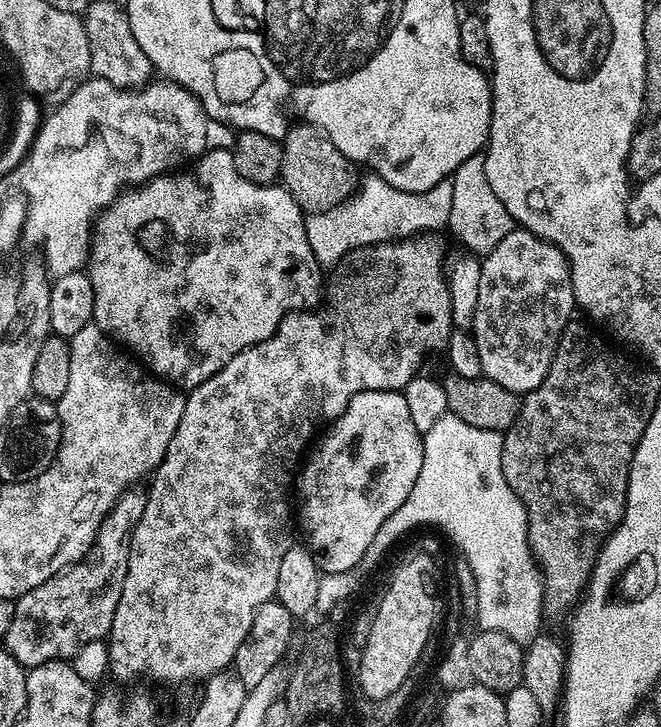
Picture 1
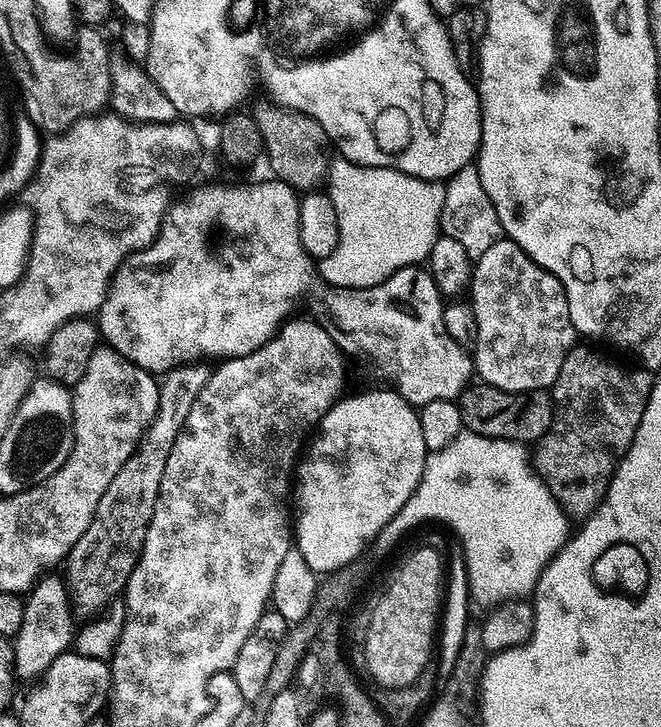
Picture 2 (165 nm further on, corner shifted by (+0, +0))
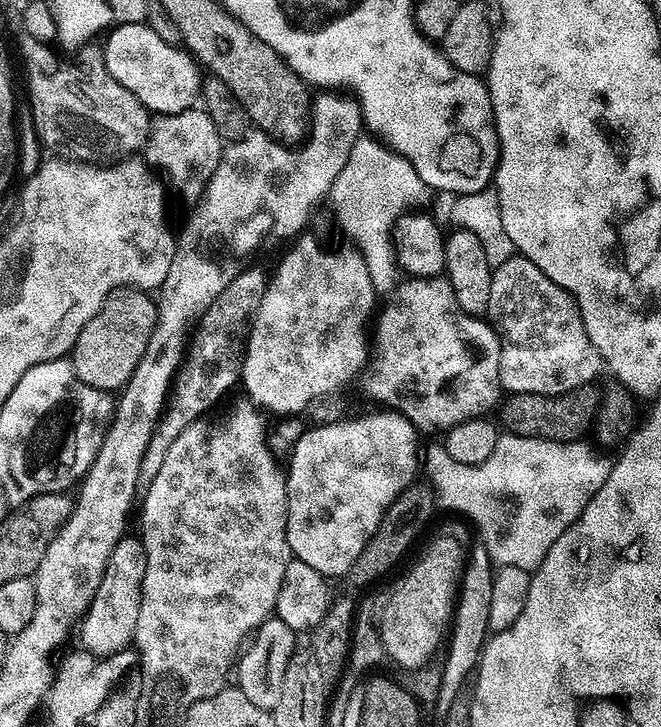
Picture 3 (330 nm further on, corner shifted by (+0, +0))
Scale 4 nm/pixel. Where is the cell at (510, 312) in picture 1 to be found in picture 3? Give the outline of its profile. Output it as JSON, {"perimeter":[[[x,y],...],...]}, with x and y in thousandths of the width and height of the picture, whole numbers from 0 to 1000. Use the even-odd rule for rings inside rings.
{"perimeter":[[[779,349],[769,359],[746,367],[735,435],[756,466],[753,520],[764,541],[843,545],[870,534],[891,532],[896,521],[911,512],[908,488],[905,481],[899,481],[899,470],[893,470],[893,459],[887,459],[887,448],[880,448],[880,432],[870,410],[850,399],[850,393],[826,382],[826,377],[820,377],[820,371],[814,371],[814,366],[794,352]]]}

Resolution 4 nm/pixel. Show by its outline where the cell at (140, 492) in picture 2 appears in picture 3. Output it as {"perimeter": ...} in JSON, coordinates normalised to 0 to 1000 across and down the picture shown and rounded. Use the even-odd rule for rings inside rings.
{"perimeter":[[[375,369],[349,381],[346,392],[336,404],[324,411],[322,420],[293,451],[271,512],[259,528],[247,572],[238,580],[231,601],[221,613],[221,624],[215,629],[212,666],[222,669],[233,663],[239,646],[245,646],[245,635],[251,635],[251,624],[263,609],[263,602],[287,586],[287,580],[304,576],[351,532],[359,532],[366,517],[369,481],[378,455],[383,435],[387,433],[398,411],[402,395],[402,378],[393,369]]]}

